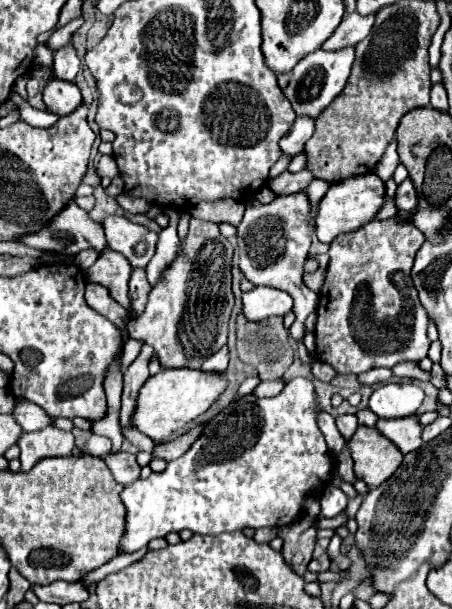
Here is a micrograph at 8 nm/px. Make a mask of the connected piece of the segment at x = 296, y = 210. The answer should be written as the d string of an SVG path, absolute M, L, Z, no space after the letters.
M304 192L290 196L276 196L272 204L254 204L246 208L242 222L236 226L238 250L240 250L240 272L246 280L258 286L272 286L284 290L294 300L296 322L290 326L290 336L294 340L304 338L304 320L310 312L316 310L318 294L304 286L304 262L308 258L310 234L314 228L310 226L310 204Z

